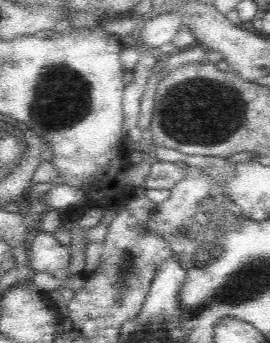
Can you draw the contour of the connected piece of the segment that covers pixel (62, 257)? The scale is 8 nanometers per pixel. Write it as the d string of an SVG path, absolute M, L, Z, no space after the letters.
M36 231L32 233L27 243L28 259L26 264L32 268L32 273L49 273L56 271L68 271L70 267L70 246L62 245L51 232Z

